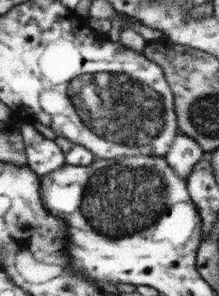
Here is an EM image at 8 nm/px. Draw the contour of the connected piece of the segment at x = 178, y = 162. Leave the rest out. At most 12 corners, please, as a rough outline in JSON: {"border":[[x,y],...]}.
{"border":[[179,131],[164,158],[186,180],[203,153]]}

